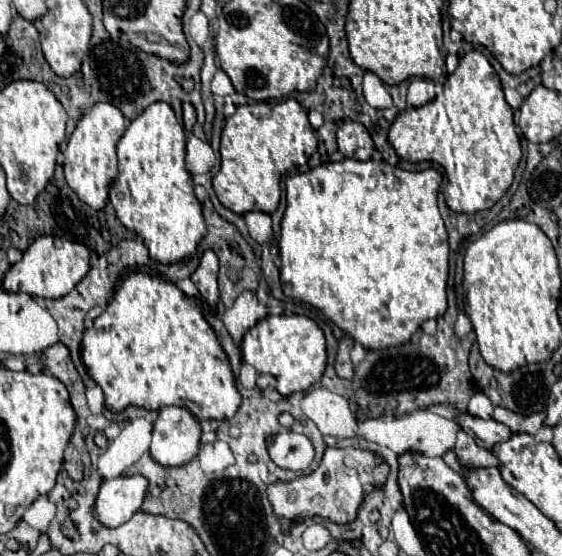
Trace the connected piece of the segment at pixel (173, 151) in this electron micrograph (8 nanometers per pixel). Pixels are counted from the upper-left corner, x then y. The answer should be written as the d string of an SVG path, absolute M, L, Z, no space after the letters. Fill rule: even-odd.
M155 102L147 106L141 116L131 120L123 138L119 140L117 154L119 154L119 176L111 184L109 198L121 224L143 238L151 260L155 260L157 264L177 264L193 258L207 230L201 214L201 204L193 192L191 174L185 168L185 132L179 126L171 106L165 102Z

